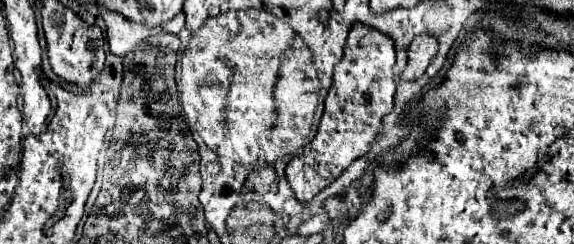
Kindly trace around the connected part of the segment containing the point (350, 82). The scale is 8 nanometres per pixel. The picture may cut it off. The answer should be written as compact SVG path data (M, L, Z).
M356 22L352 26L344 46L344 56L334 68L334 80L326 96L326 108L318 126L318 134L304 148L304 152L292 158L286 166L286 178L300 202L312 200L356 158L368 154L368 146L380 132L382 116L386 116L394 106L394 58L394 40L388 34L362 22Z

